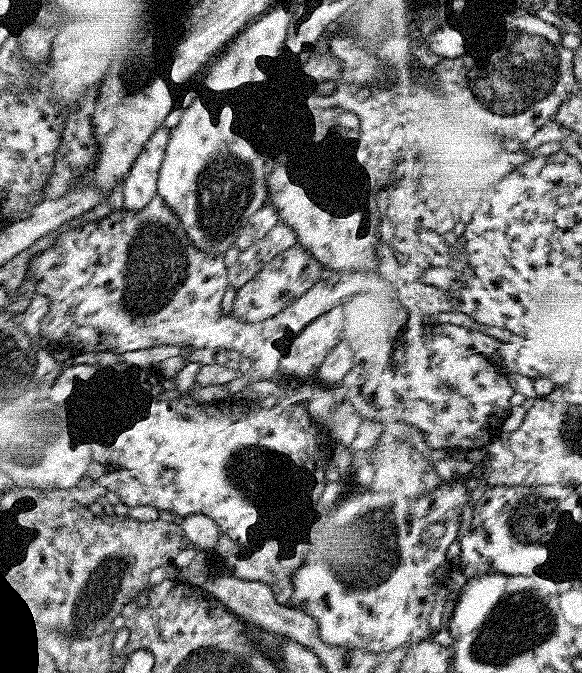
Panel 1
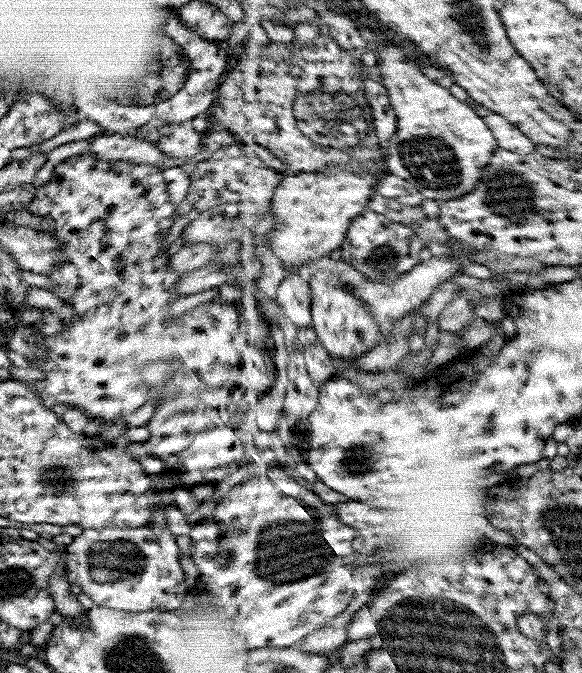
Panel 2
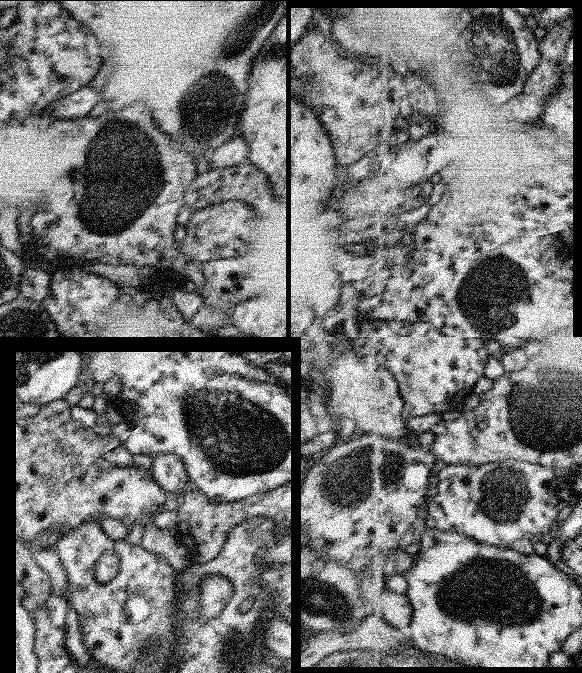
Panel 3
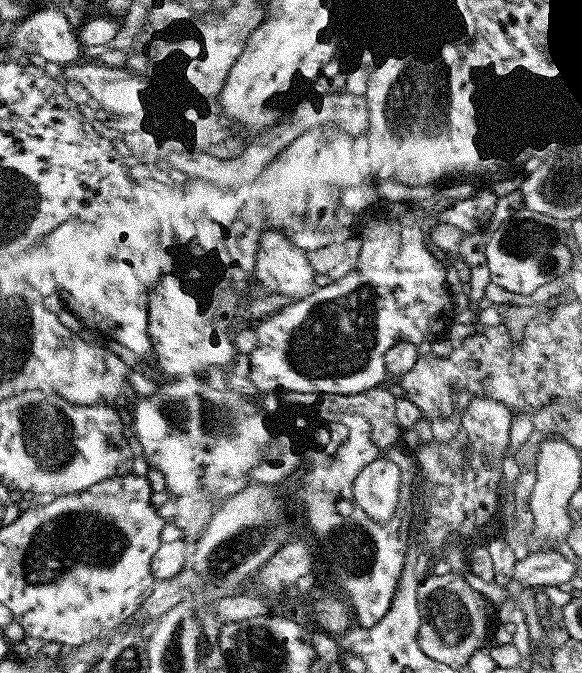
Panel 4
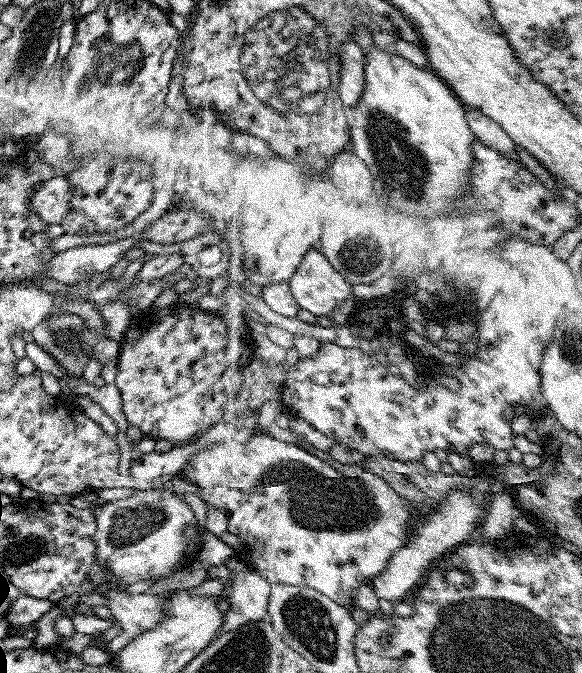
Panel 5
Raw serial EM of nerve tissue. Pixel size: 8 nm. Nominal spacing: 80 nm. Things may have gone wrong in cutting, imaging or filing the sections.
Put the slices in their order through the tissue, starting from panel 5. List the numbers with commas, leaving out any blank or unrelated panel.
5, 2, 1, 3, 4

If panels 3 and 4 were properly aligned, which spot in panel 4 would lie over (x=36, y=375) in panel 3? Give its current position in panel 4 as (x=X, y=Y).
(x=529, y=268)

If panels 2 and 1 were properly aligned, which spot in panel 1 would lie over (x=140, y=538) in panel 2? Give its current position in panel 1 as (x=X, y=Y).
(x=516, y=498)

